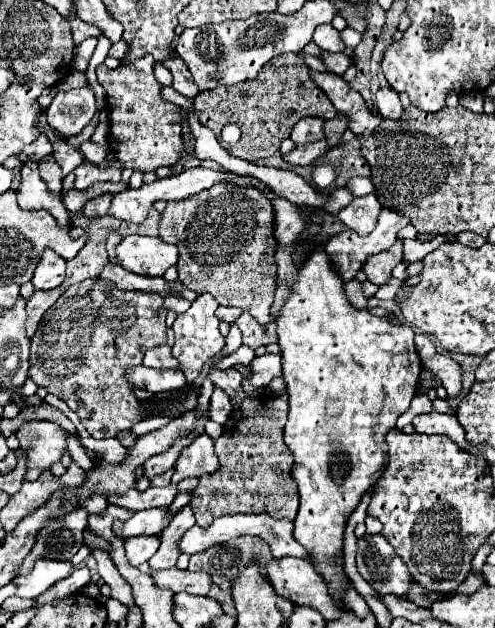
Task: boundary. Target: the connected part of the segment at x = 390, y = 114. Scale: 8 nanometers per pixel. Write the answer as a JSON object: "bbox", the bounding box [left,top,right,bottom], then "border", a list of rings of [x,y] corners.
{"bbox":[376,86,404,120],"border":[[[388,86],[378,90],[378,94],[376,94],[376,106],[378,106],[380,116],[388,118],[388,120],[400,120],[400,116],[404,114],[404,108],[400,104],[398,92],[388,88]]]}

